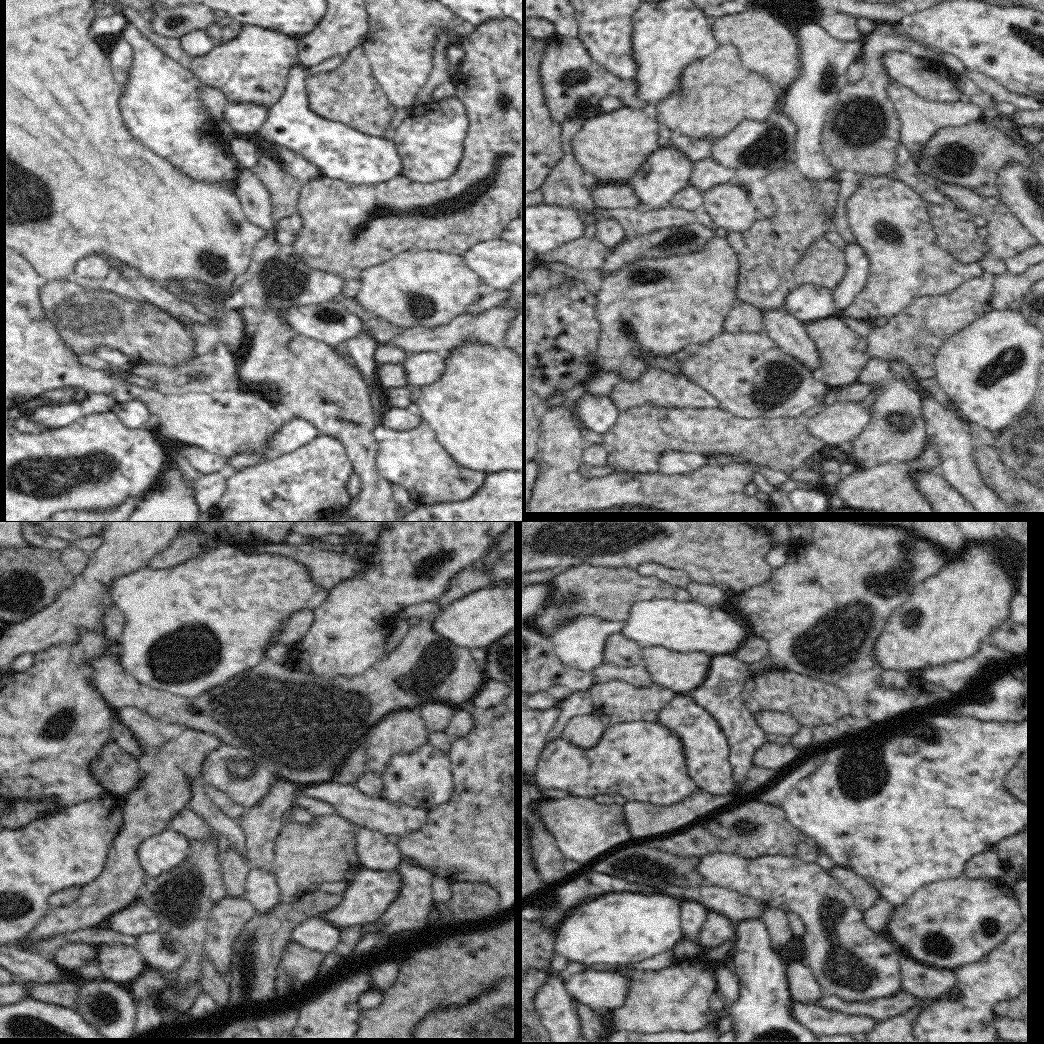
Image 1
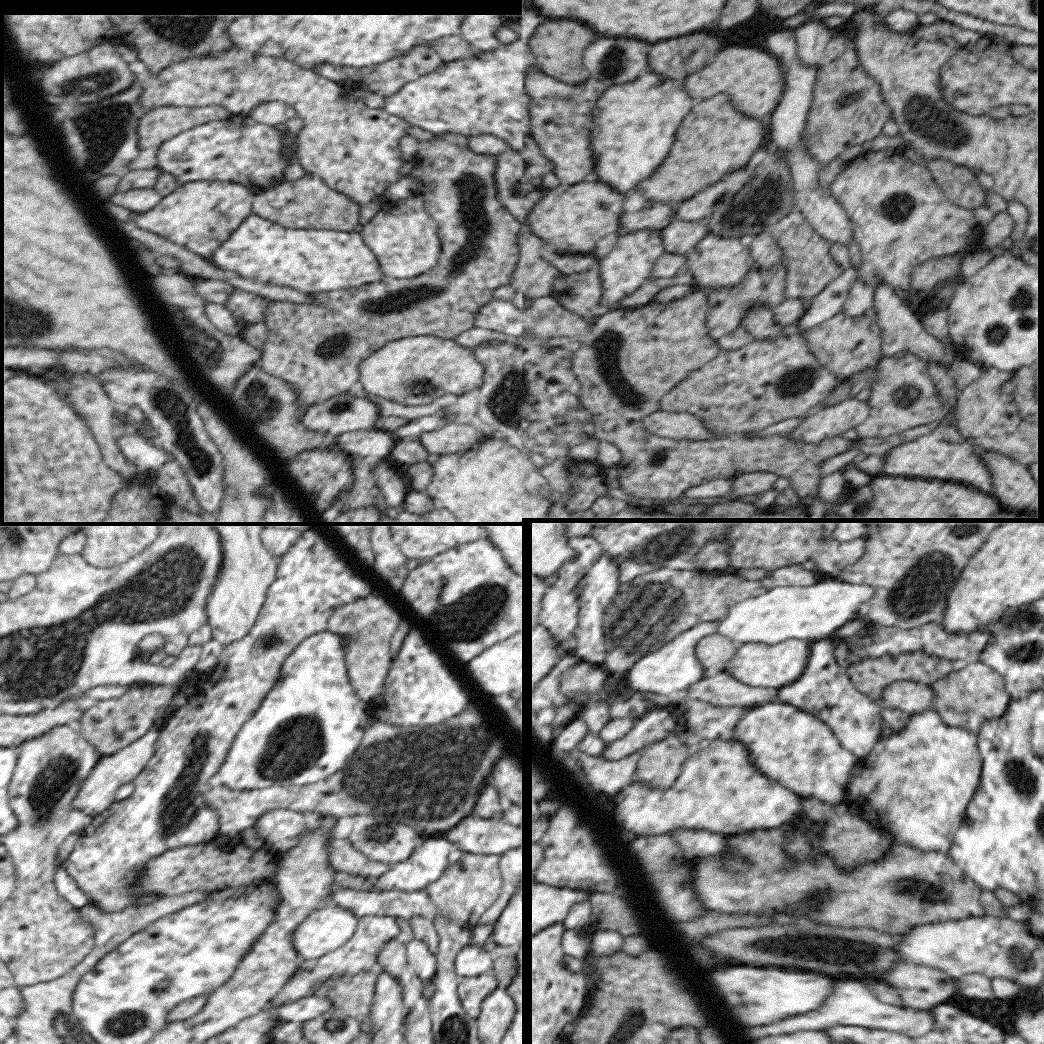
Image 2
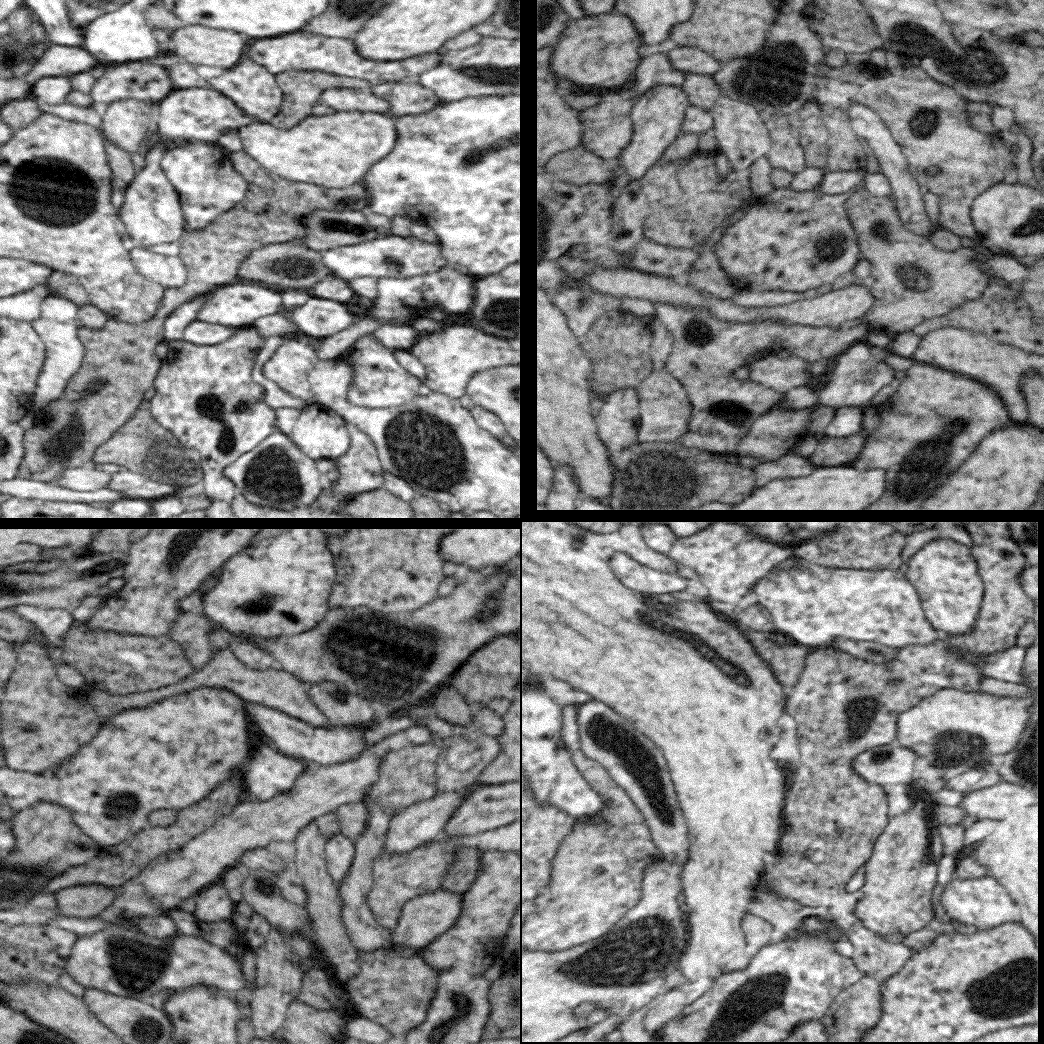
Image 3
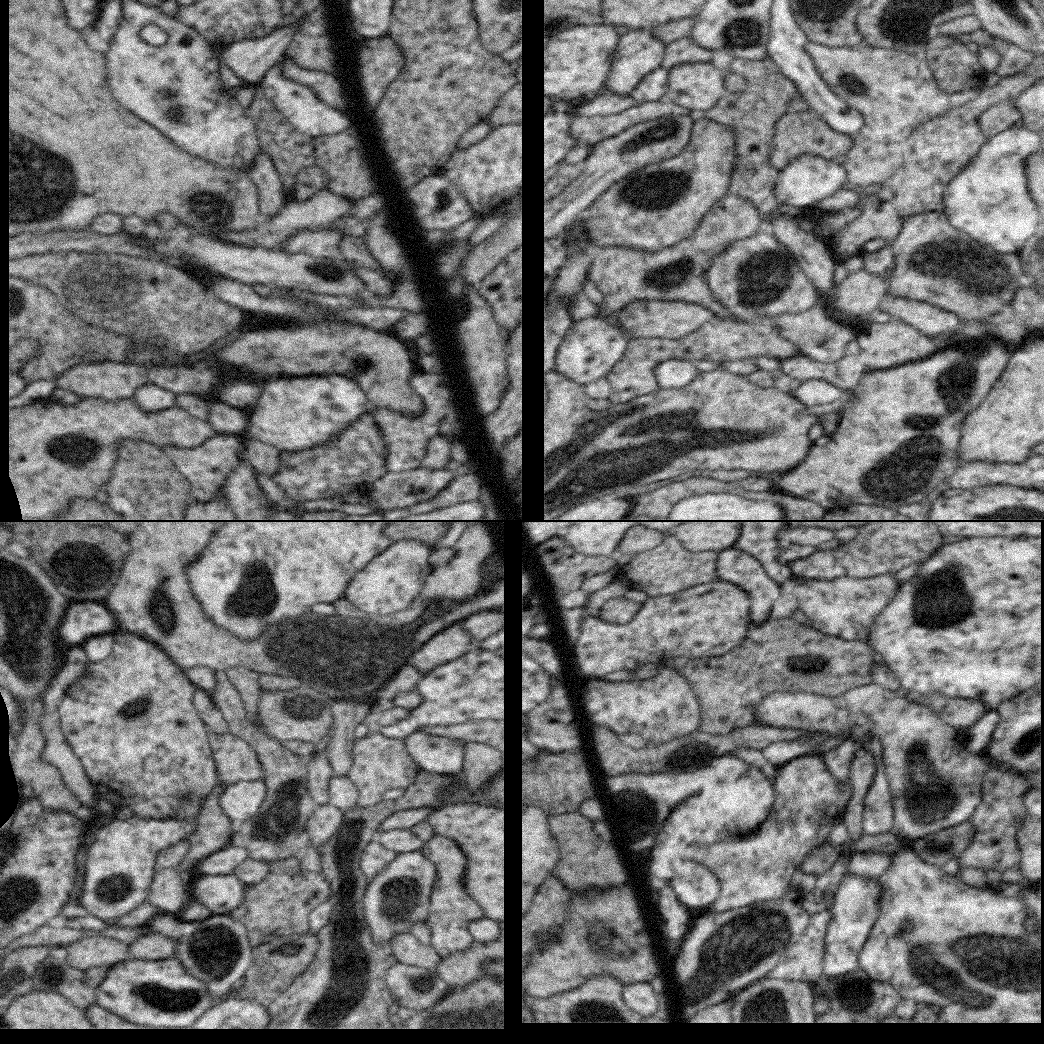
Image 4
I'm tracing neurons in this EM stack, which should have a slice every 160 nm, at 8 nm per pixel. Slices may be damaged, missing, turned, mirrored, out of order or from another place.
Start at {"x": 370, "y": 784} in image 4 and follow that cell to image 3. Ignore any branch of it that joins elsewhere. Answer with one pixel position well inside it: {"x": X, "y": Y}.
{"x": 406, "y": 776}

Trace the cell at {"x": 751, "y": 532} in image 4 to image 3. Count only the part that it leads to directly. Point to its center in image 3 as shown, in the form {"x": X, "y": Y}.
{"x": 255, "y": 90}

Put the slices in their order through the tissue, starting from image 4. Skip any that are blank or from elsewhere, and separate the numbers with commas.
4, 1, 2, 3

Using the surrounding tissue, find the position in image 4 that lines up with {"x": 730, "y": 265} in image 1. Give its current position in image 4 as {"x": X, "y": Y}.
{"x": 708, "y": 160}

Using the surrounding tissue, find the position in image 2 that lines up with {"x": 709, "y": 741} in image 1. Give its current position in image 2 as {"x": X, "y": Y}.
{"x": 812, "y": 735}

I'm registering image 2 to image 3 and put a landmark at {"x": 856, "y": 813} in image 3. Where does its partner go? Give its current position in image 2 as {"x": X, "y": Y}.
{"x": 337, "y": 460}

